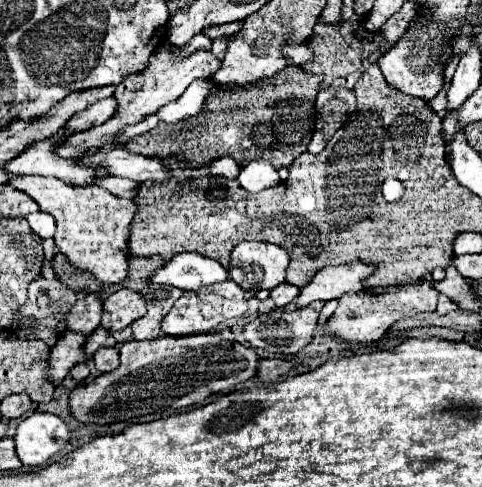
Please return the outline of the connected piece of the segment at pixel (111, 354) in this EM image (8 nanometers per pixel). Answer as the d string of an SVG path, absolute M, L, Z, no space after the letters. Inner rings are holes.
M116 347L114 349L98 349L92 359L94 359L96 369L102 371L102 373L108 373L108 371L116 369L118 363L120 363L118 361L118 349Z

